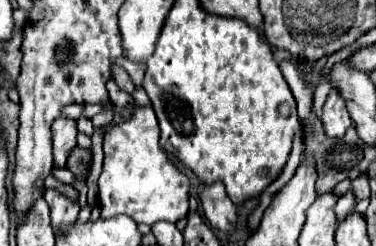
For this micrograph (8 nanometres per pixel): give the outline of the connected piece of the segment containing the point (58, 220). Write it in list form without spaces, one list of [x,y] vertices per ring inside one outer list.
[[[46,190],[44,192],[44,200],[48,202],[50,210],[52,210],[52,226],[54,230],[58,228],[68,228],[70,222],[74,222],[78,218],[80,212],[80,204],[66,198],[60,190]]]

